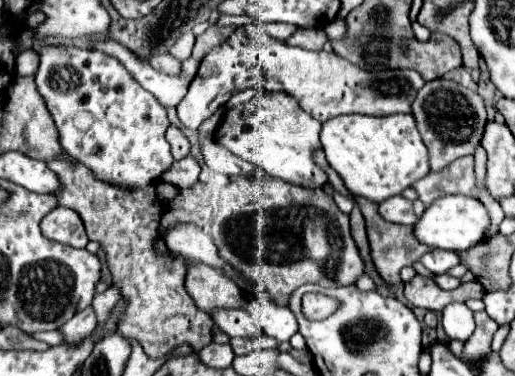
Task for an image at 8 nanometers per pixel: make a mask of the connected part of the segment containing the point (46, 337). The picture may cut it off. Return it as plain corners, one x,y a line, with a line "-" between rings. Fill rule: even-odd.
54,330
54,332
38,332
38,334
32,334
36,340
42,340
42,342
46,342
46,344
50,344
50,346
54,346
54,344
60,344
62,342
62,332
60,330

